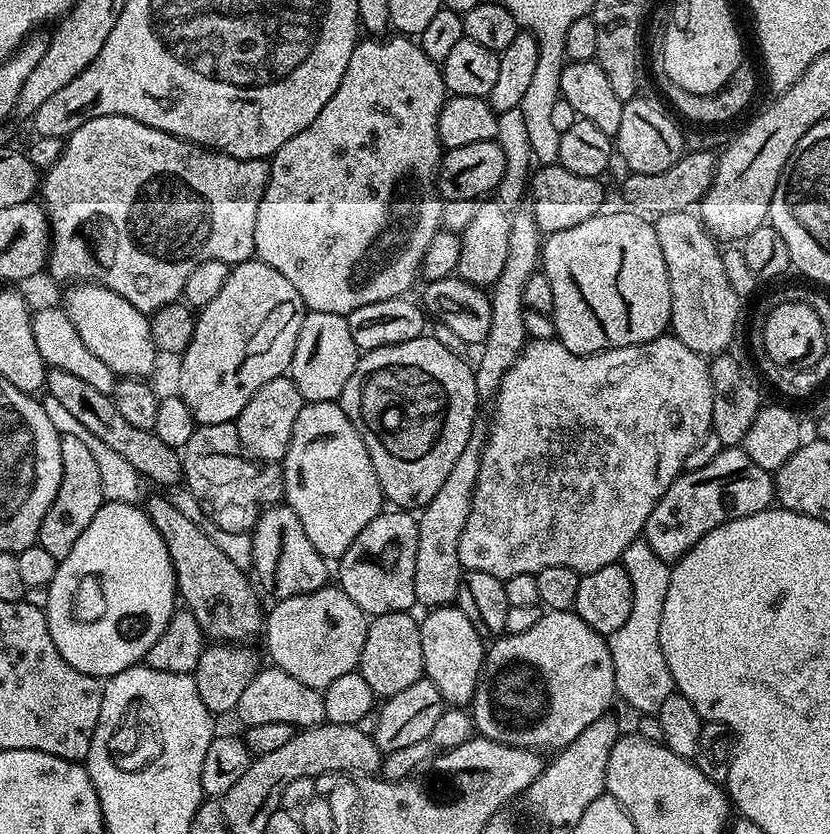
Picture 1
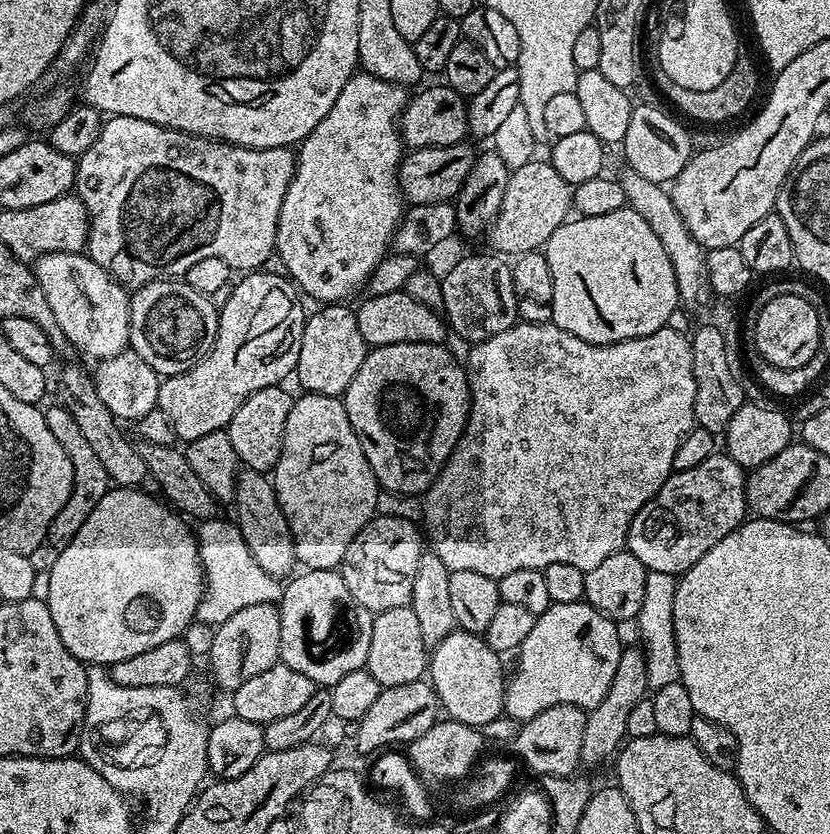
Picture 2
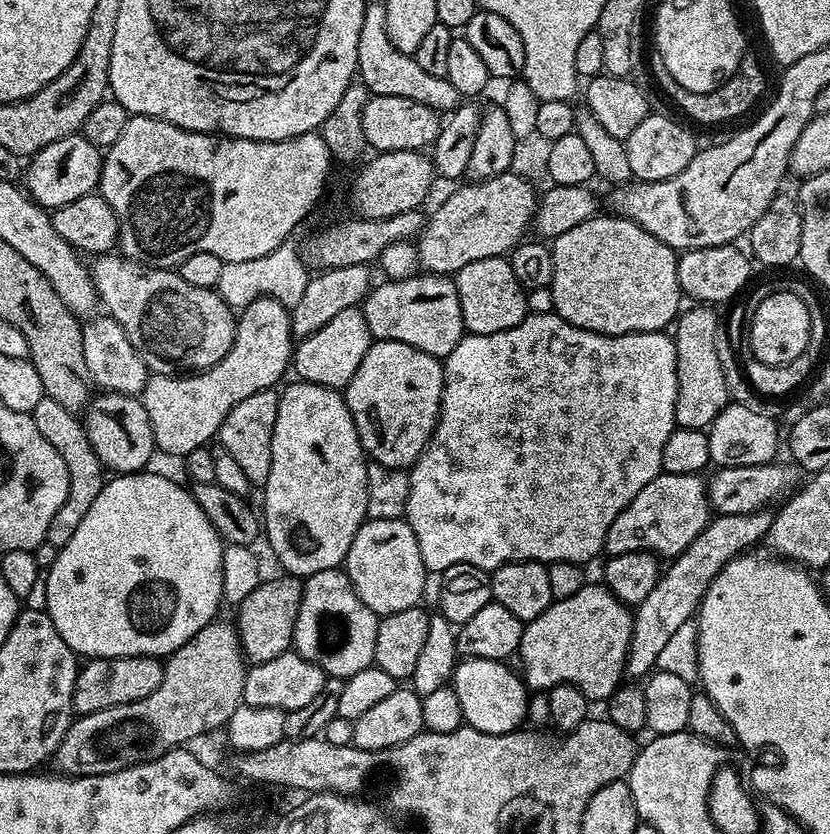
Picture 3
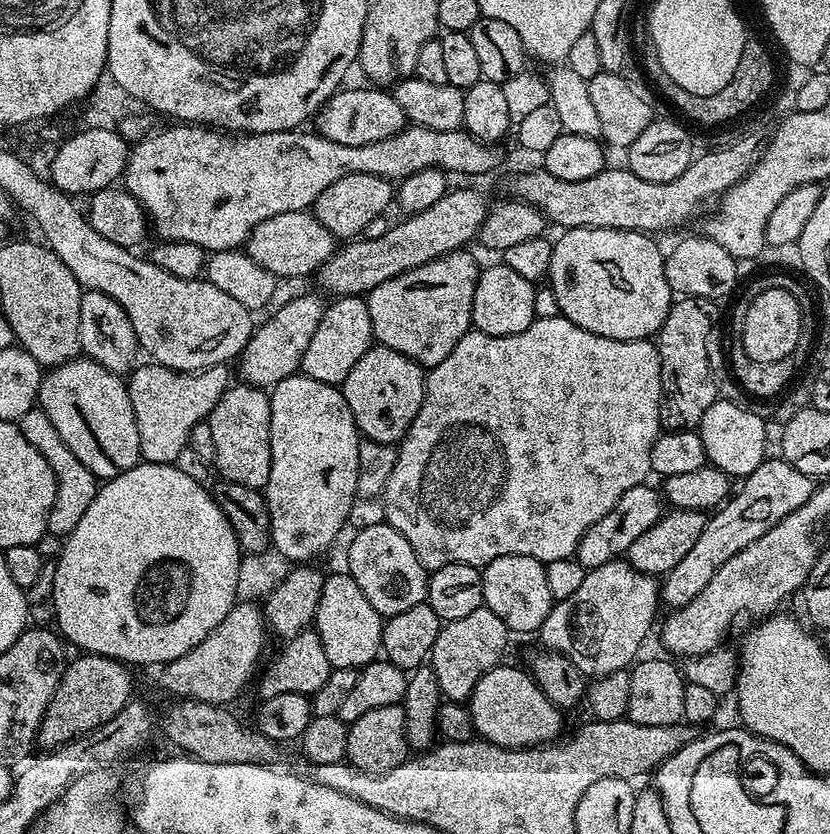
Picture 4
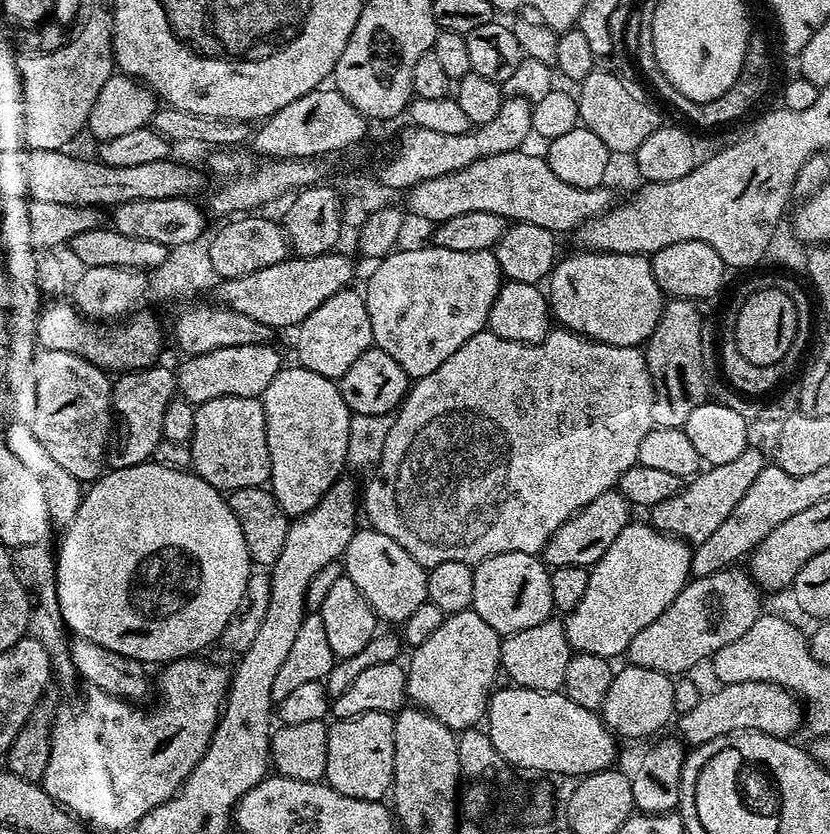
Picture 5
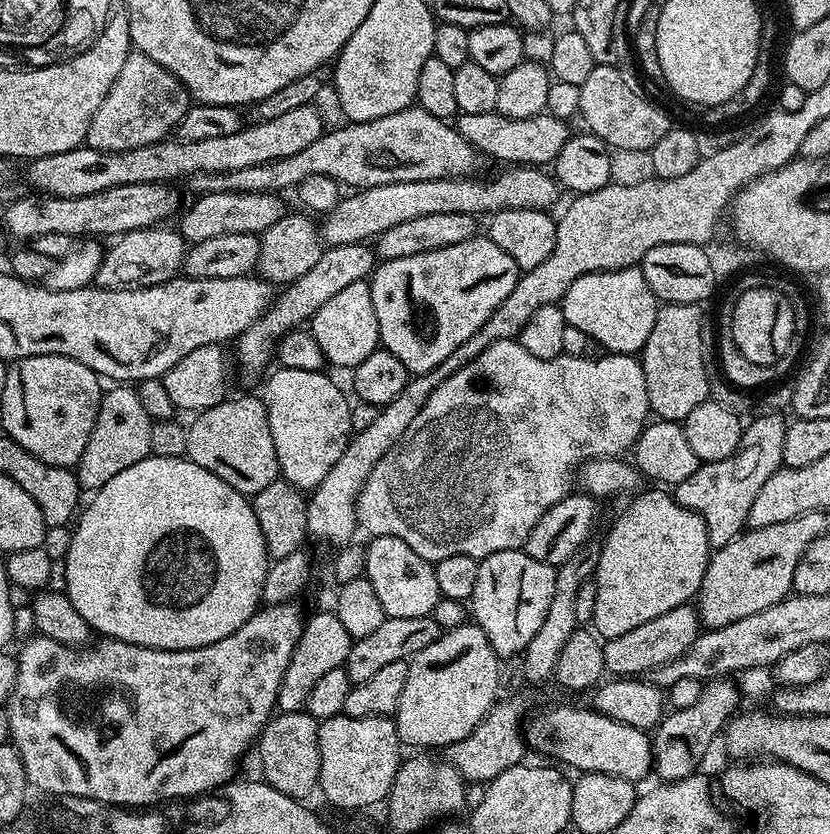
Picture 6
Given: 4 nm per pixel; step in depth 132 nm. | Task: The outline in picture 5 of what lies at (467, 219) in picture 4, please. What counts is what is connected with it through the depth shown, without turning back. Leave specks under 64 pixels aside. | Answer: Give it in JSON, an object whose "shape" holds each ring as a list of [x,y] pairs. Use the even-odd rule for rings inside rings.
{"shape":[[[333,250],[321,256],[293,255],[282,262],[274,262],[274,266],[254,270],[254,274],[225,279],[218,291],[221,296],[219,299],[236,312],[246,314],[273,330],[295,329],[306,318],[306,314],[318,310],[326,298],[349,287],[353,283],[351,280],[351,258],[343,256],[340,250]]]}

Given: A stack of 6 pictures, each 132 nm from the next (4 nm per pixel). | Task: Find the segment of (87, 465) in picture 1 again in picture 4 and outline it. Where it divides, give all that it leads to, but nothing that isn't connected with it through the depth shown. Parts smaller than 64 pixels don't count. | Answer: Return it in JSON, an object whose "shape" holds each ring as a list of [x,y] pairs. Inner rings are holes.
{"shape":[[[38,406],[26,410],[26,414],[22,414],[18,423],[22,434],[26,434],[26,442],[30,442],[30,446],[34,446],[34,450],[38,450],[38,454],[42,454],[46,462],[50,462],[50,470],[54,470],[56,501],[50,510],[48,532],[67,538],[74,530],[74,526],[82,522],[82,514],[90,510],[90,502],[94,502],[98,491],[98,478],[90,470],[86,470],[86,466],[82,466],[82,461],[74,454],[74,450],[70,450],[70,446],[62,442],[62,434],[54,430],[54,422],[50,422],[46,410]]]}

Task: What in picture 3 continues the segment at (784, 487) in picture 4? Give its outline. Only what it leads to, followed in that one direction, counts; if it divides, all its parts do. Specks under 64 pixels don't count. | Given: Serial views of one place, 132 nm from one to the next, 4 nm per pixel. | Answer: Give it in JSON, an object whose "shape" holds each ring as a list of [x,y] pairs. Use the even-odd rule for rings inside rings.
{"shape":[[[768,510],[751,512],[750,514],[730,514],[729,516],[716,516],[709,519],[708,525],[686,546],[681,556],[675,557],[672,564],[660,573],[660,580],[642,598],[640,604],[635,605],[632,617],[632,637],[628,647],[628,656],[624,659],[624,670],[629,677],[644,678],[656,668],[658,654],[670,638],[681,635],[684,623],[695,617],[697,608],[710,582],[728,565],[735,556],[739,556],[767,537],[772,525],[773,513]]]}

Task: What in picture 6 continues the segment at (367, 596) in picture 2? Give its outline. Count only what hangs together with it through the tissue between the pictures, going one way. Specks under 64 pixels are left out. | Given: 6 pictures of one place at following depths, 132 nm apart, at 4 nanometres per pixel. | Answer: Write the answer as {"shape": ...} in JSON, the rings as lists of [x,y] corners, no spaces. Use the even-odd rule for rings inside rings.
{"shape":[[[373,536],[364,549],[364,576],[374,586],[378,602],[382,602],[385,616],[394,618],[422,618],[431,616],[434,606],[442,597],[438,578],[434,578],[433,561],[422,558],[410,550],[402,538]]]}

